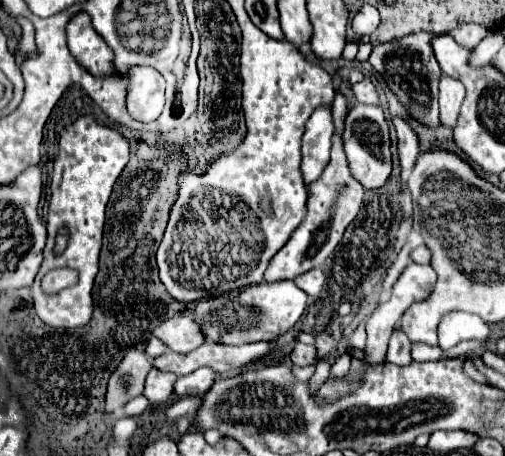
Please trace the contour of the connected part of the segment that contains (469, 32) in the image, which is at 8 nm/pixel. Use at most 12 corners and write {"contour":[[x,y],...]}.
{"contour":[[463,23],[445,35],[475,47],[487,35],[485,25]]}

